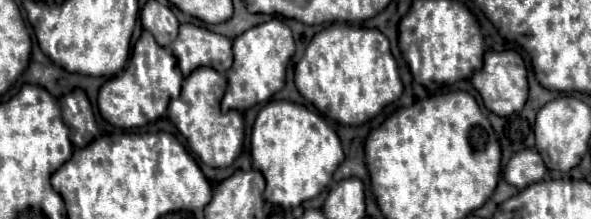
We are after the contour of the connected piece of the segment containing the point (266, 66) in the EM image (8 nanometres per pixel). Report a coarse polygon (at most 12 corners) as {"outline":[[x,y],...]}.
{"outline":[[275,17],[233,40],[225,110],[245,112],[285,84],[295,54]]}

